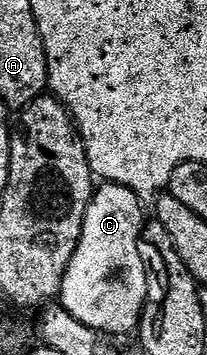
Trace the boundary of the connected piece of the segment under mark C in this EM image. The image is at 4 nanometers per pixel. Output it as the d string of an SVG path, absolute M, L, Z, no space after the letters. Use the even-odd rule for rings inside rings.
M105 182L97 186L92 204L86 209L84 228L74 249L74 257L68 262L68 268L62 277L58 303L82 325L91 327L97 333L109 331L112 335L124 335L127 331L135 332L138 327L137 316L148 301L150 267L148 271L144 255L140 252L146 216L140 207L143 207L141 199L122 185Z

